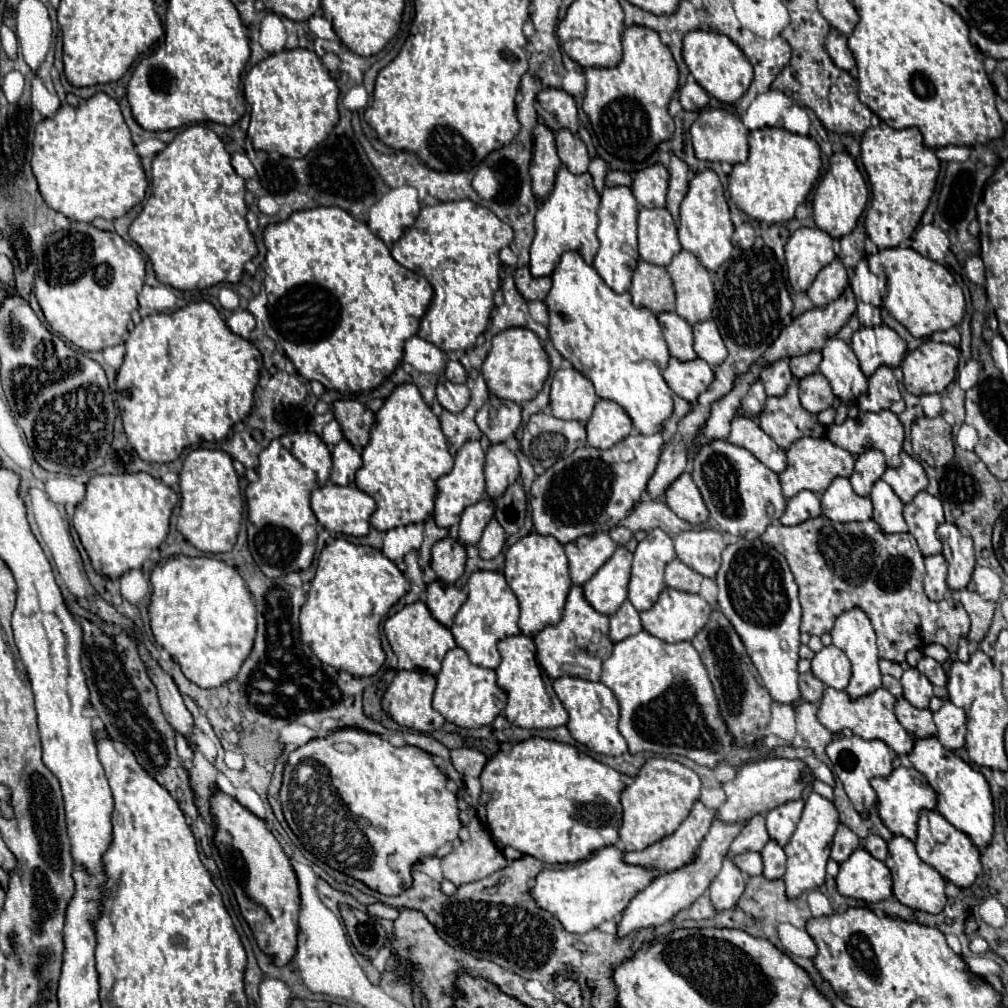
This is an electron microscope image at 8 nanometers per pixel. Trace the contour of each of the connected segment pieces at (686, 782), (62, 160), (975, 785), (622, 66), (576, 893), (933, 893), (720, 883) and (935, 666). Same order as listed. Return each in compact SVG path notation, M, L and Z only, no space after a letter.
M650 758L642 766L642 770L634 778L634 782L630 786L626 786L626 790L622 792L624 816L622 816L620 840L626 844L626 850L644 850L644 848L660 842L662 838L670 836L686 820L686 816L690 814L696 800L700 800L700 778L696 772L692 772L684 764L668 760L668 758Z
M100 92L90 100L82 102L80 108L74 108L70 104L60 106L54 118L42 120L36 126L34 134L32 172L38 180L40 194L52 210L64 214L68 220L92 222L98 216L106 220L116 220L124 216L132 206L142 202L142 198L146 196L148 180L140 164L140 156L134 150L130 130L122 118L118 102L108 94Z
M922 738L914 742L914 750L908 754L914 768L924 774L928 784L938 792L938 812L960 832L964 832L974 846L986 848L994 834L994 804L990 786L984 776L970 764L954 756L954 752L944 750L936 738Z
M626 28L622 34L624 58L616 68L586 68L586 96L582 102L582 110L586 112L592 130L600 142L600 146L626 162L644 162L648 160L656 146L664 140L670 140L674 134L674 120L668 114L668 104L678 88L678 68L672 58L668 46L660 42L658 32L648 28Z
M608 846L578 864L558 870L542 870L534 878L530 894L542 910L550 912L564 926L566 932L590 932L604 920L612 920L614 916L618 916L630 902L630 896L636 896L642 888L646 888L646 884L656 878L654 872L642 872L642 868L626 864L622 856L624 854L616 846Z
M894 836L890 842L888 842L888 858L886 858L886 866L890 868L892 872L892 880L894 880L894 886L892 886L892 894L908 908L912 910L922 910L922 912L928 912L928 914L938 914L944 910L944 904L946 904L946 894L944 894L944 878L934 870L930 868L928 864L924 864L918 854L916 854L916 848L914 848L914 842L906 840L904 836Z
M726 858L722 870L710 884L710 900L716 912L730 910L738 904L744 892L744 878L746 876L740 872L740 868L730 858Z
M922 658L920 662L918 662L918 670L934 684L934 686L946 686L946 672L944 672L944 668L936 662L936 660L932 660L932 658Z

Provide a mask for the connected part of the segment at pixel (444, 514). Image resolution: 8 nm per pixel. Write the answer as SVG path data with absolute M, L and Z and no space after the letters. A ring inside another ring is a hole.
M470 440L458 450L458 454L454 458L454 468L448 474L444 474L436 482L436 486L438 486L438 496L434 498L436 526L440 526L440 528L458 526L464 508L468 508L470 504L476 504L486 494L484 492L486 490L486 484L484 484L484 450L480 448L478 440Z

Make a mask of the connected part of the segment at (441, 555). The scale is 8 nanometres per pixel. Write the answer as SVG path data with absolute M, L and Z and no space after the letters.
M446 538L434 544L432 548L432 570L436 572L436 580L444 586L456 584L464 574L466 564L466 548L456 538Z

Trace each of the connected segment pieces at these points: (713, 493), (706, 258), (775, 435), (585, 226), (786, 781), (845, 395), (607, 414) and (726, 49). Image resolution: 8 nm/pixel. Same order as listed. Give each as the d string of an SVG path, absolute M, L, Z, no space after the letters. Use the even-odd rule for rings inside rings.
M714 440L714 444L706 444L706 448L700 448L692 462L692 478L704 498L710 518L718 522L722 532L734 536L746 536L748 532L762 534L768 524L784 514L786 498L780 490L778 474L770 472L770 468L758 462L748 450L726 440Z
M712 170L696 174L688 186L688 194L680 204L678 238L684 250L692 252L708 272L716 272L732 256L732 220L720 178Z
M792 378L784 396L768 398L766 408L758 416L760 428L782 448L788 450L804 436L822 438L826 428L816 422L816 416L806 412L798 400L798 378Z
M566 166L558 170L554 190L546 198L546 202L538 206L536 212L536 236L530 246L530 272L534 278L552 276L562 254L568 250L578 252L586 264L592 264L598 252L598 238L596 238L598 204L600 196L594 190L590 174L574 176L566 170Z
M768 758L760 762L750 762L742 766L732 782L724 784L724 792L728 800L720 806L718 818L726 822L744 822L750 820L756 814L768 814L768 810L782 806L792 800L800 800L806 786L814 784L814 776L808 768L808 764L800 758Z
M834 336L822 348L822 356L824 360L820 364L820 372L830 382L834 396L838 396L846 406L854 406L868 390L868 378L860 370L856 354L846 342Z
M598 400L592 418L586 422L588 446L598 450L608 450L632 434L632 424L626 412L610 400Z
M694 30L686 34L684 38L684 50L682 50L684 62L694 76L694 80L716 100L724 104L734 104L744 96L744 92L750 88L752 82L752 64L742 54L742 50L724 34L706 32L706 30Z

